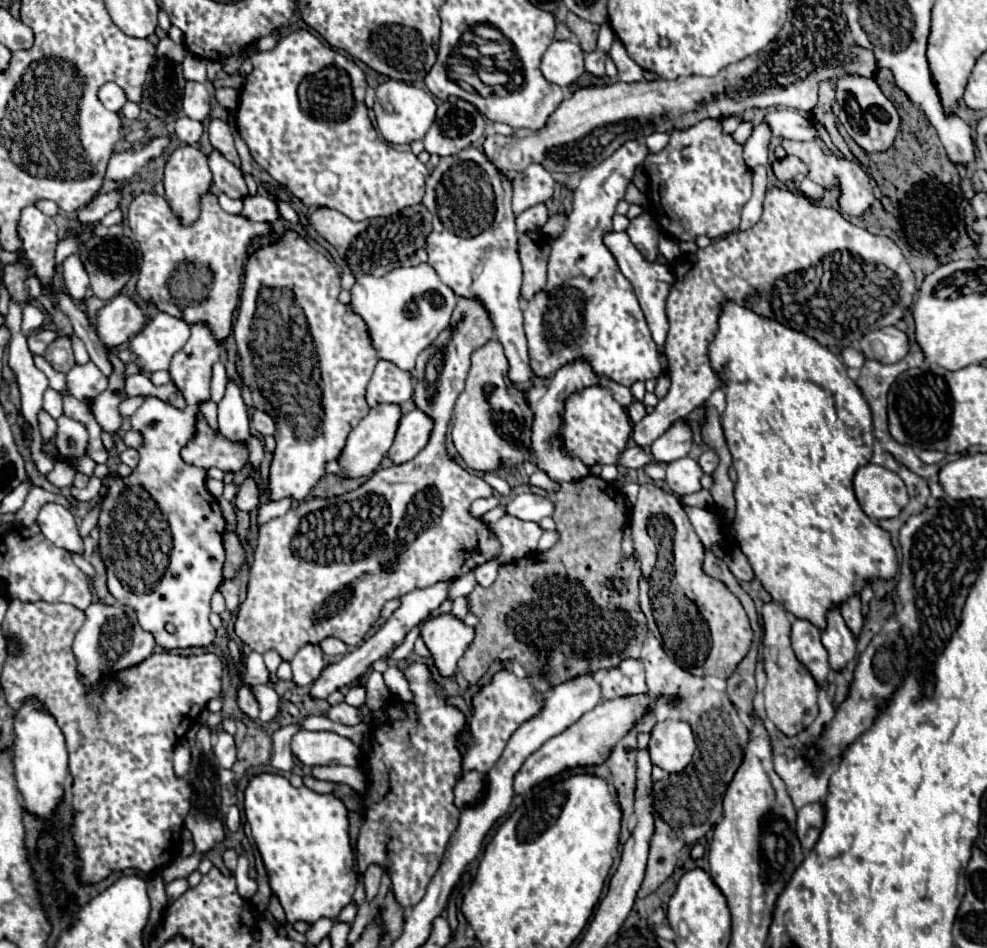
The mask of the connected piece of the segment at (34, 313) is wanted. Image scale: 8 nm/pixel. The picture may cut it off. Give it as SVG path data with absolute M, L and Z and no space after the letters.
M23 307L23 323L21 323L23 333L29 335L29 333L41 329L43 319L45 319L45 313L39 307Z

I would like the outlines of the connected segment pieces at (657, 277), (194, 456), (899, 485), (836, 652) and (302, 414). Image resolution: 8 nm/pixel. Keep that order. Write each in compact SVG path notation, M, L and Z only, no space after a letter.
M609 233L605 235L605 245L609 247L609 251L613 253L613 257L617 259L619 267L621 267L621 273L629 279L629 283L633 285L635 293L637 293L637 299L641 303L641 309L645 313L645 319L647 319L647 325L651 329L651 335L653 335L653 341L657 343L659 351L663 351L663 343L665 343L665 337L667 337L667 315L665 315L665 299L669 295L669 287L673 285L673 273L667 265L659 265L659 263L651 263L651 261L645 261L645 257L641 257L641 253L637 253L637 249L633 247L633 243L629 241L627 233Z
M197 417L197 435L181 451L181 457L197 467L217 467L221 471L237 473L249 457L245 443L231 443L223 435L215 435L205 417Z
M867 463L855 473L853 489L861 509L873 521L897 517L909 503L903 479L897 473L875 463Z
M839 605L827 613L827 627L821 631L821 641L829 653L829 663L835 671L843 669L855 657L855 637L841 617Z
M291 231L275 245L255 251L245 267L233 335L243 365L243 381L251 391L253 407L269 413L277 425L277 449L273 453L269 475L273 501L283 497L303 501L325 475L325 463L339 457L347 435L369 411L365 403L365 387L377 365L377 355L371 347L363 319L349 313L349 307L337 301L339 291L341 283L335 265Z

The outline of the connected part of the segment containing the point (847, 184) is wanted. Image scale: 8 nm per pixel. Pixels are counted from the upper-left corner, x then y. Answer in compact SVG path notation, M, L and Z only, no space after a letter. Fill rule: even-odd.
M783 141L783 149L787 151L787 155L795 155L799 159L803 159L809 165L809 177L819 183L825 189L833 189L837 187L841 191L839 203L841 209L847 211L849 215L863 215L871 203L873 203L873 191L869 185L869 179L865 175L865 171L859 167L859 163L849 161L849 159L837 159L835 155L825 155L823 149L815 143L815 141Z

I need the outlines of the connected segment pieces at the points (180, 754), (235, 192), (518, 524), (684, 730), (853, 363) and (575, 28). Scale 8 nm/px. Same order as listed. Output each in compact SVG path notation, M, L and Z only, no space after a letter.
M179 745L179 747L175 749L175 757L173 757L173 771L177 773L177 777L183 779L183 777L187 775L189 763L191 763L189 747L187 747L187 745Z
M213 149L207 155L209 161L209 169L213 173L213 183L219 187L219 191L223 191L229 197L245 197L247 195L247 185L243 181L241 171L227 161L217 149Z
M505 515L493 525L493 535L499 539L501 549L495 561L499 565L505 565L509 561L519 561L527 553L537 551L537 541L541 537L541 527L537 523L527 523L517 517Z
M683 721L659 723L651 731L651 761L667 773L683 771L685 765L691 763L695 747L693 733Z
M847 347L845 351L843 351L843 363L847 365L847 367L861 367L863 363L865 363L865 357L863 357L863 353L861 351L857 351L857 349L853 349L853 347Z
M567 13L565 15L565 25L575 35L577 43L581 45L581 49L585 53L591 53L597 47L597 33L599 33L599 25L597 23L581 21L581 17L577 17L575 13Z

